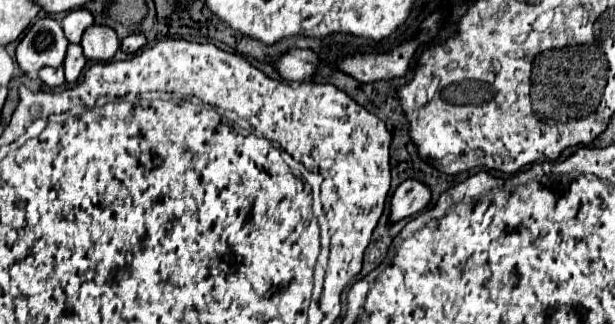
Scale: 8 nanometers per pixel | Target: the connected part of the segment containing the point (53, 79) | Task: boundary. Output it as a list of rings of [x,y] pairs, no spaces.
[[[44,66],[44,68],[38,72],[38,76],[40,76],[40,80],[42,80],[44,84],[48,84],[48,86],[52,86],[52,88],[54,88],[54,86],[62,86],[62,84],[66,82],[62,68]]]

